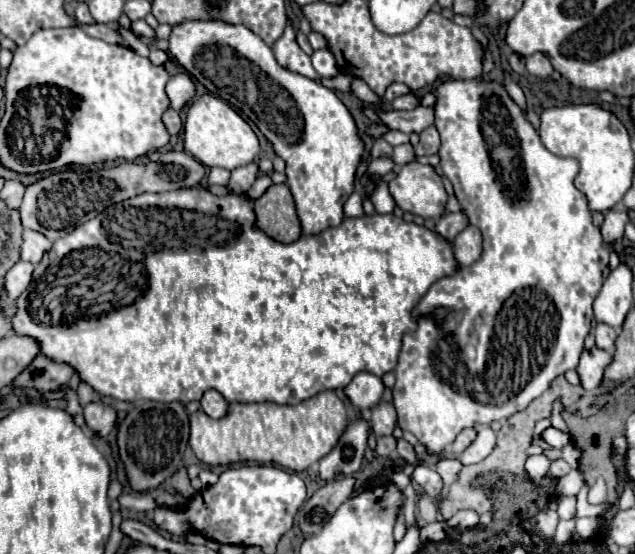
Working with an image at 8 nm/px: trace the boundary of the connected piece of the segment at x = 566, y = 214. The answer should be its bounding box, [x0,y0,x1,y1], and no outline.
[392,77,610,455]

